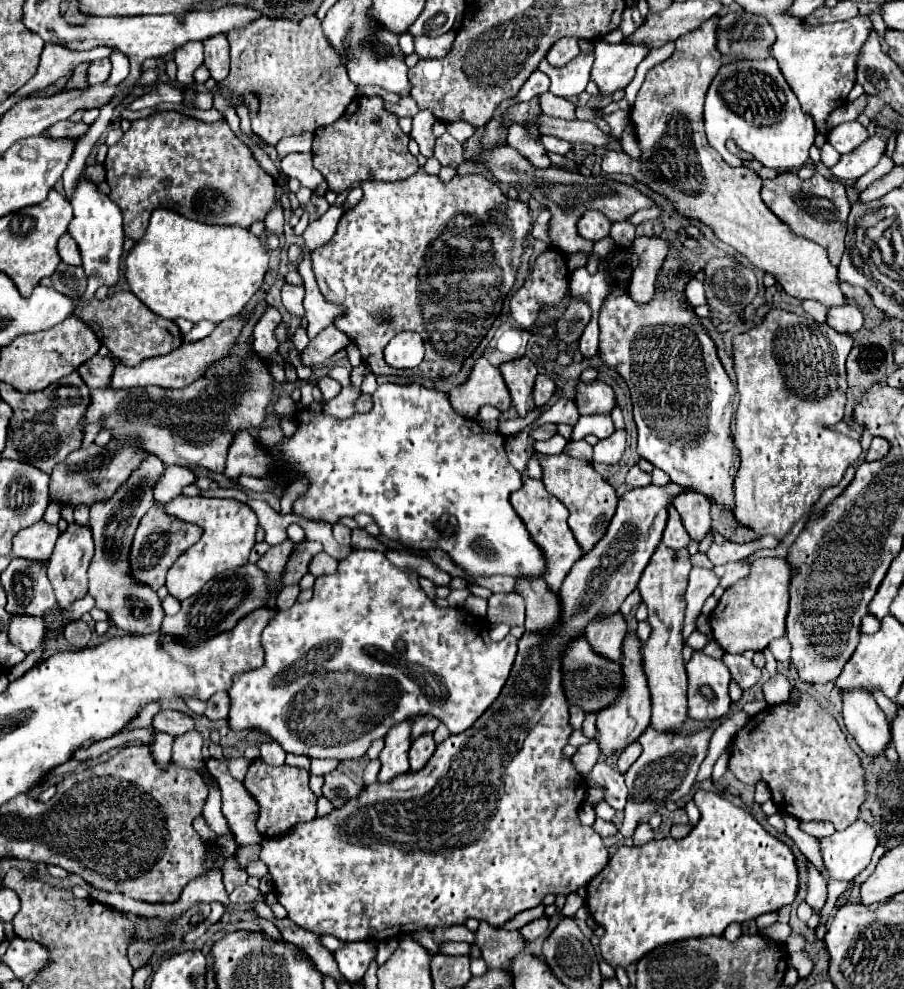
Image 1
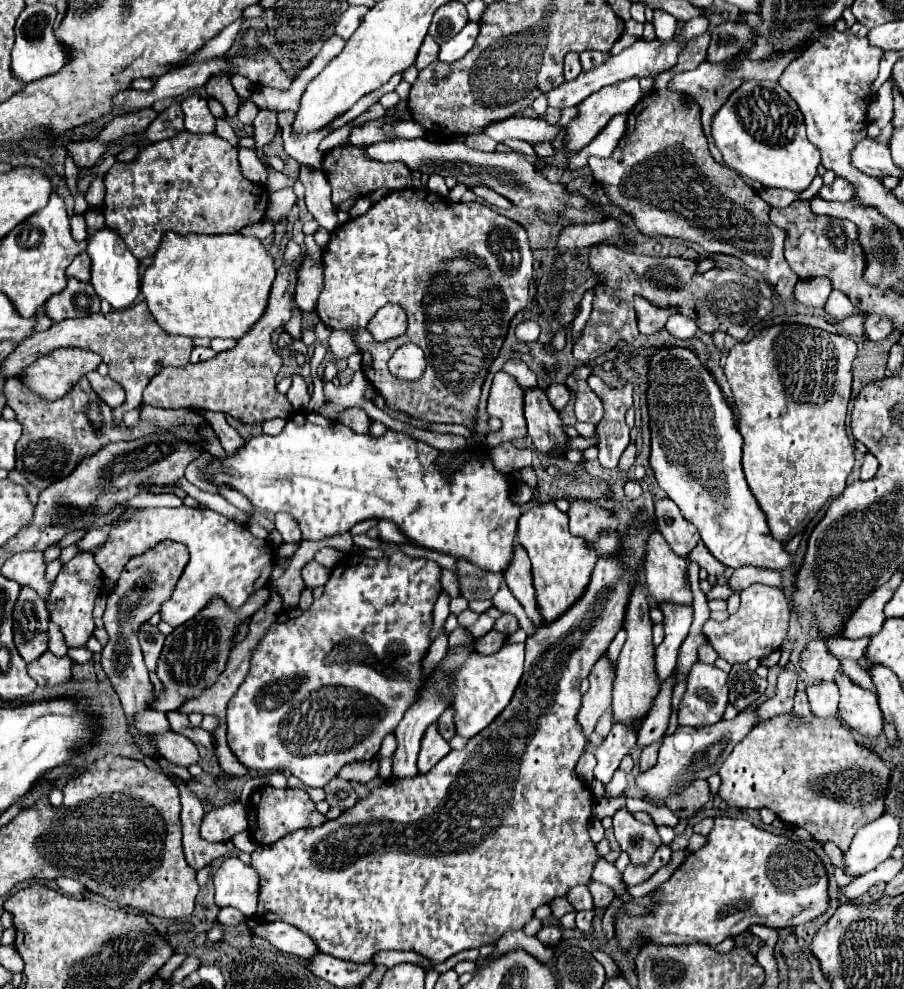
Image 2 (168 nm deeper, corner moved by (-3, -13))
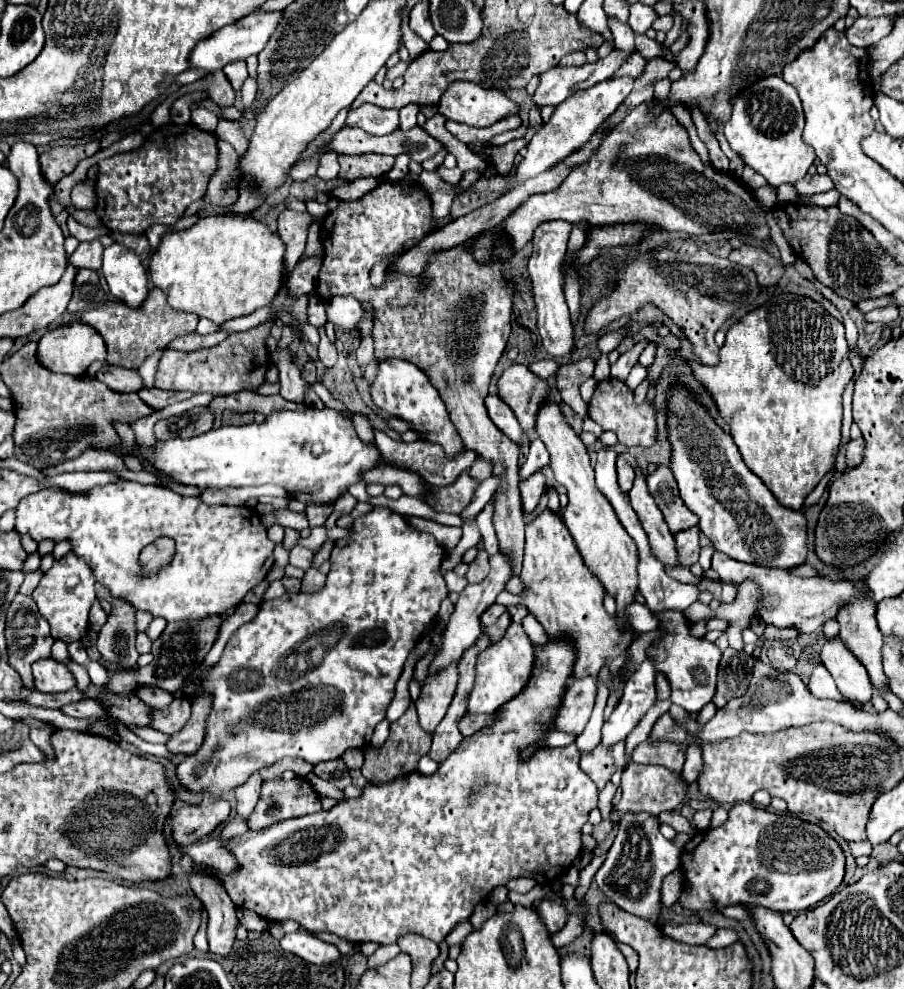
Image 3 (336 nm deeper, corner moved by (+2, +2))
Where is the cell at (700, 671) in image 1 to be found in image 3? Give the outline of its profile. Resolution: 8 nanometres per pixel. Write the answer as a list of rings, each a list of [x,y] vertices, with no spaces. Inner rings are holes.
[[[681,611],[655,613],[655,617],[659,621],[659,629],[663,631],[663,637],[647,647],[647,657],[655,663],[655,671],[665,673],[671,685],[671,701],[675,705],[681,705],[689,713],[699,713],[701,707],[707,705],[715,695],[715,677],[721,651],[715,643],[693,637],[689,633],[689,621]]]

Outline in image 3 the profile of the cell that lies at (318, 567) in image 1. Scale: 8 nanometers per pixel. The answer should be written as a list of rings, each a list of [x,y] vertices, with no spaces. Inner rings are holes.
[[[301,545],[293,547],[293,549],[291,549],[291,553],[289,553],[289,563],[291,563],[293,567],[303,569],[303,571],[311,565],[311,561],[313,561],[313,553],[311,553],[309,549],[301,547]]]

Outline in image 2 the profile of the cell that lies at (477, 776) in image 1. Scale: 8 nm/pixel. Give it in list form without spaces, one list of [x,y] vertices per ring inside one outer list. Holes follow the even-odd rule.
[[[644,508],[636,510],[632,514],[632,522],[628,524],[626,532],[620,538],[620,552],[616,552],[614,556],[600,556],[596,560],[588,588],[584,590],[580,600],[576,600],[568,608],[568,612],[564,612],[560,618],[540,626],[532,636],[528,636],[524,676],[508,708],[504,708],[504,712],[500,712],[500,716],[496,716],[496,720],[488,728],[484,728],[484,732],[470,738],[464,750],[448,752],[428,774],[418,774],[414,778],[392,778],[384,782],[380,788],[374,788],[364,800],[356,802],[350,810],[342,812],[336,820],[326,820],[318,828],[296,830],[270,846],[258,846],[252,852],[252,868],[256,868],[256,872],[260,874],[260,898],[258,898],[258,910],[254,916],[258,920],[266,920],[266,918],[284,920],[296,926],[304,934],[308,934],[324,954],[332,954],[342,960],[364,962],[364,960],[370,960],[380,950],[414,950],[430,960],[444,962],[446,958],[462,950],[480,948],[484,944],[494,944],[502,934],[524,928],[524,924],[534,918],[534,910],[538,906],[550,904],[558,896],[566,896],[570,888],[574,886],[586,886],[592,880],[592,870],[600,854],[586,830],[586,824],[592,818],[594,796],[590,788],[574,772],[574,766],[586,748],[586,736],[582,734],[582,728],[576,720],[578,710],[580,710],[580,698],[582,698],[580,682],[582,678],[588,676],[592,664],[608,650],[616,632],[624,624],[626,608],[628,608],[634,584],[640,578],[640,566],[644,564],[646,542],[652,530],[656,530],[656,524],[648,520],[648,512]]]

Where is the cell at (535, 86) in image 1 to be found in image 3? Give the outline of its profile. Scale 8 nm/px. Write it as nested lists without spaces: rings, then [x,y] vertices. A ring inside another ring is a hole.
[[[613,51],[603,61],[587,63],[583,67],[563,69],[557,65],[555,69],[549,69],[539,77],[539,87],[533,95],[533,101],[539,107],[545,107],[545,105],[557,107],[575,91],[589,89],[589,87],[609,79],[623,65],[623,61],[627,57],[629,57],[629,53]]]

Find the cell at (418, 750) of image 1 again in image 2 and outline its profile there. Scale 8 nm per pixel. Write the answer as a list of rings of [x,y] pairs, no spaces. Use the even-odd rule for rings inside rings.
[[[436,722],[426,730],[424,738],[422,738],[422,748],[418,754],[418,772],[426,774],[428,770],[434,768],[434,764],[438,760],[442,760],[442,756],[446,756],[450,752],[448,742],[438,734]]]

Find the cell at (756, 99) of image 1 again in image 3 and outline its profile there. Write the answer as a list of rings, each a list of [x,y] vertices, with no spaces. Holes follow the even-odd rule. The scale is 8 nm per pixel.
[[[767,77],[733,99],[733,113],[725,123],[725,137],[745,165],[761,173],[773,187],[779,187],[803,179],[815,161],[813,149],[801,139],[803,125],[805,115],[797,91],[781,77]]]

